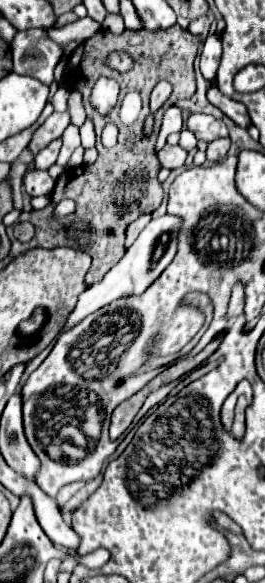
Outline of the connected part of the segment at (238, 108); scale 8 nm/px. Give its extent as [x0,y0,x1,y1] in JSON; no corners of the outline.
[207,86,249,126]

